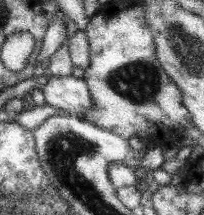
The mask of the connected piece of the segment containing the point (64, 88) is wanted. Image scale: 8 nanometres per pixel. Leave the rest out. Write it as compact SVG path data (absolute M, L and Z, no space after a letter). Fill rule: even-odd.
M50 76L42 79L39 87L46 105L61 109L68 115L81 117L86 110L92 109L87 85L80 78Z

